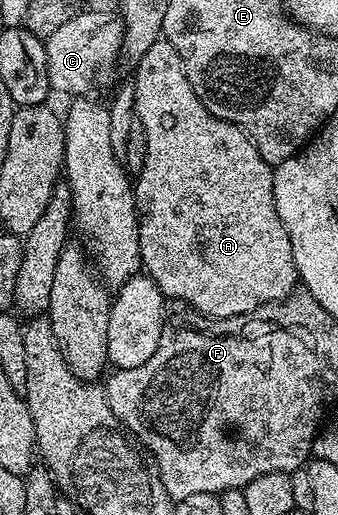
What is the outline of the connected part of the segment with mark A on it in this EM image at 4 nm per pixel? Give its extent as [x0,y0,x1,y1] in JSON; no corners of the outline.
[134,41,298,318]

